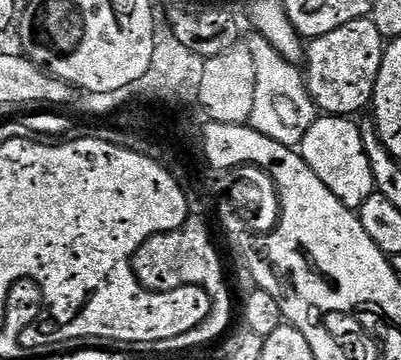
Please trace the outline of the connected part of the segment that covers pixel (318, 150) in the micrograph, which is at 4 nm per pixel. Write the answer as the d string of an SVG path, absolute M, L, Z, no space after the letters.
M318 115L303 137L300 152L304 163L316 171L316 179L320 179L320 183L324 183L344 207L357 211L376 190L362 130L359 122L354 121L357 120L346 115Z

